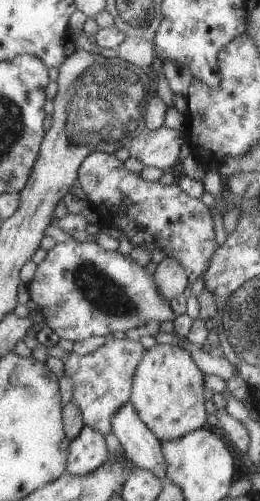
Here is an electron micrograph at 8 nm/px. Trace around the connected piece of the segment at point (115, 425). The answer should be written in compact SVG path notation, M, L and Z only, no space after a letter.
M126 401L118 407L118 411L110 419L110 431L118 439L124 455L130 459L135 468L144 468L158 477L164 485L168 482L166 469L164 469L164 457L160 451L160 441L146 427L133 405Z

